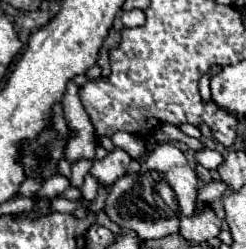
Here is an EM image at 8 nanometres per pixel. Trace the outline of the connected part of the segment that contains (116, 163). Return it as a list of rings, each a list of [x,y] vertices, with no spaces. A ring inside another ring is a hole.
[[[115,147],[113,151],[107,153],[105,159],[101,161],[93,161],[91,167],[91,175],[99,179],[101,185],[113,185],[119,177],[123,177],[127,173],[127,167],[131,163],[131,157],[127,151],[123,151],[121,147]]]

